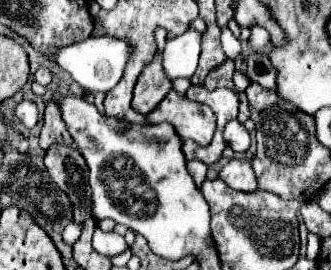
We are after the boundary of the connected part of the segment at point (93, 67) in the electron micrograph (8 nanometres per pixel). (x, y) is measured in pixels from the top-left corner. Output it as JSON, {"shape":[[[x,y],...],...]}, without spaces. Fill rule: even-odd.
{"shape":[[[93,36],[81,42],[75,42],[73,46],[65,48],[55,48],[53,58],[55,62],[73,76],[73,80],[89,92],[109,92],[123,76],[125,64],[131,58],[131,44],[125,40],[117,40],[113,36]]]}

